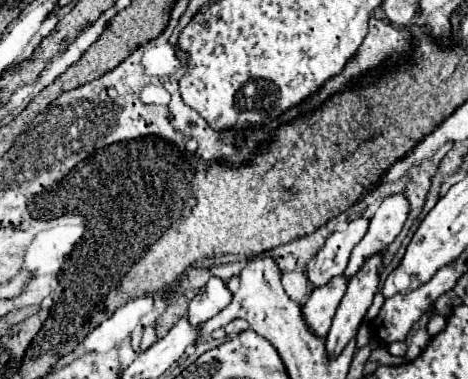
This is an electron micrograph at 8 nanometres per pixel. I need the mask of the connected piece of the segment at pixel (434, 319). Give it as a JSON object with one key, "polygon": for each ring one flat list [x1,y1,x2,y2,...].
{"polygon":[[433,305,427,309,427,315,429,315,429,323,427,323,429,335,437,335,441,329,445,329,445,317,439,315,439,313,435,313]]}

